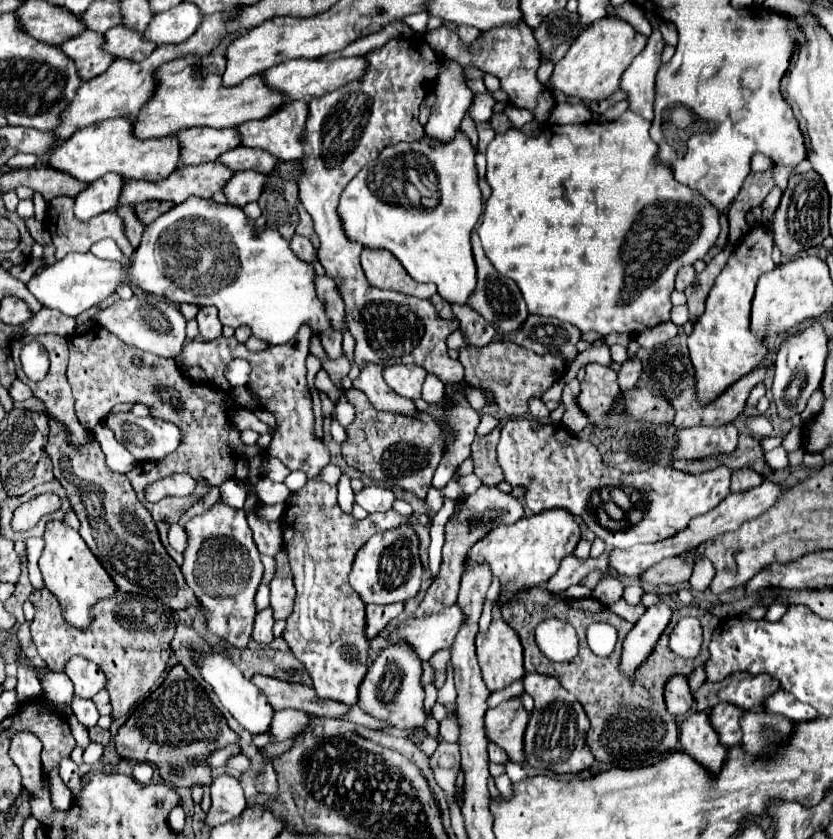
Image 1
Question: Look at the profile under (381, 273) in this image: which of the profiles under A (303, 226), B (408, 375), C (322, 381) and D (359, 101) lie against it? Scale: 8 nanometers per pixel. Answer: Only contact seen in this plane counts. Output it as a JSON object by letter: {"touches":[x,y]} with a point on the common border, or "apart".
{"A":"apart","B":"apart","C":"apart","D":{"touches":[392,289]}}

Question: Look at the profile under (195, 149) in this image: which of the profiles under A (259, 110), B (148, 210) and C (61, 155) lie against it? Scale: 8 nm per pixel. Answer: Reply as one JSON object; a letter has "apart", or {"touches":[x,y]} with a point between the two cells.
{"A":{"touches":[205,126]},"B":"apart","C":{"touches":[178,148]}}

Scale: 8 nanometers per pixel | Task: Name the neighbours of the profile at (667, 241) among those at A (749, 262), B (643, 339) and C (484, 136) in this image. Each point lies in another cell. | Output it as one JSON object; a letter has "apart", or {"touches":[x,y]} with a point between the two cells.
{"A":"apart","B":{"touches":[650,327]},"C":{"touches":[490,143]}}

